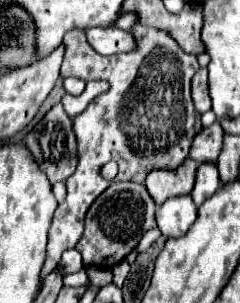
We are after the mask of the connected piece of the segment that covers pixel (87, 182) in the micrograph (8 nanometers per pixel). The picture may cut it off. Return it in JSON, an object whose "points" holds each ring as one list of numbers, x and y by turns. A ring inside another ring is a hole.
{"points":[[141,24,131,30,137,48,133,52,101,56,87,42,83,30,69,30,63,38,65,60,61,76,75,76,85,82,109,82,107,94,97,96,85,112,73,118,73,128,79,142,79,164,73,176,65,180,67,196,59,204,53,224,49,228,47,260,41,270,41,284,61,260,61,254,75,248,83,234,83,218,93,200,111,184,101,176,103,164,115,160,119,174,115,180,143,182,151,170,177,168,189,154,193,138,201,132,201,116,191,100,191,78,199,70,197,56,181,52,179,44,169,32,159,28,145,28],[149,68,149,70,147,70]]}

